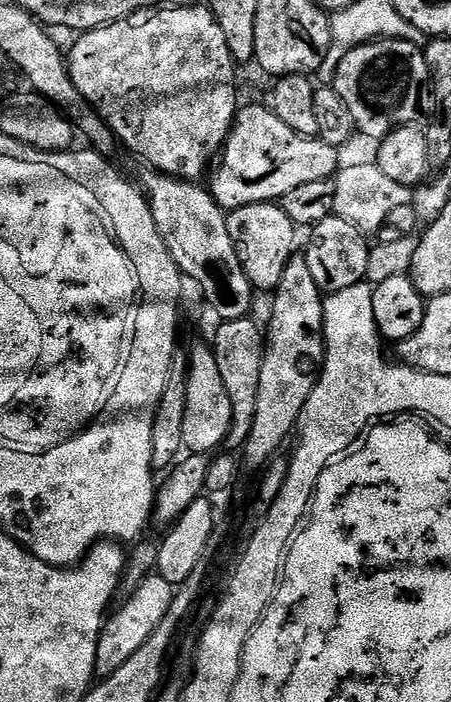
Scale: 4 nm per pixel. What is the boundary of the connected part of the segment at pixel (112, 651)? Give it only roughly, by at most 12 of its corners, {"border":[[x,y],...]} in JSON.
{"border":[[145,578],[105,619],[96,676],[114,674],[154,634],[174,585]]}

